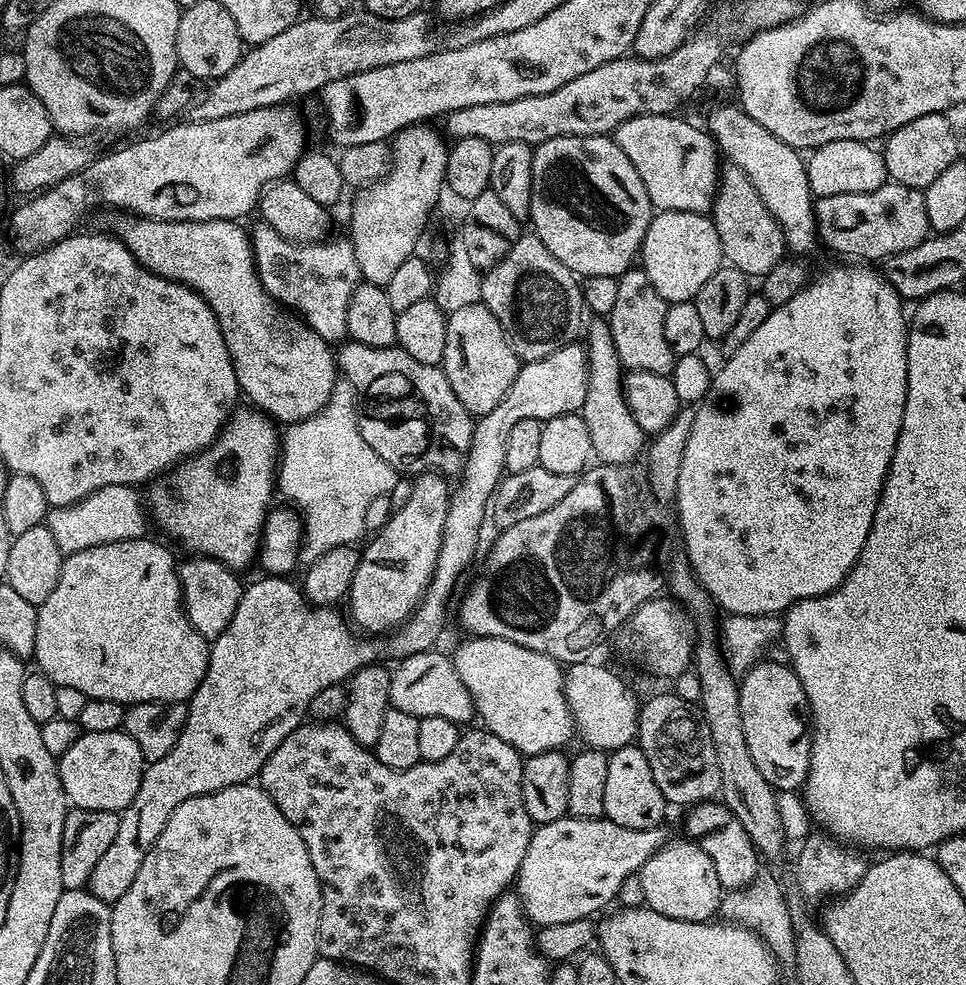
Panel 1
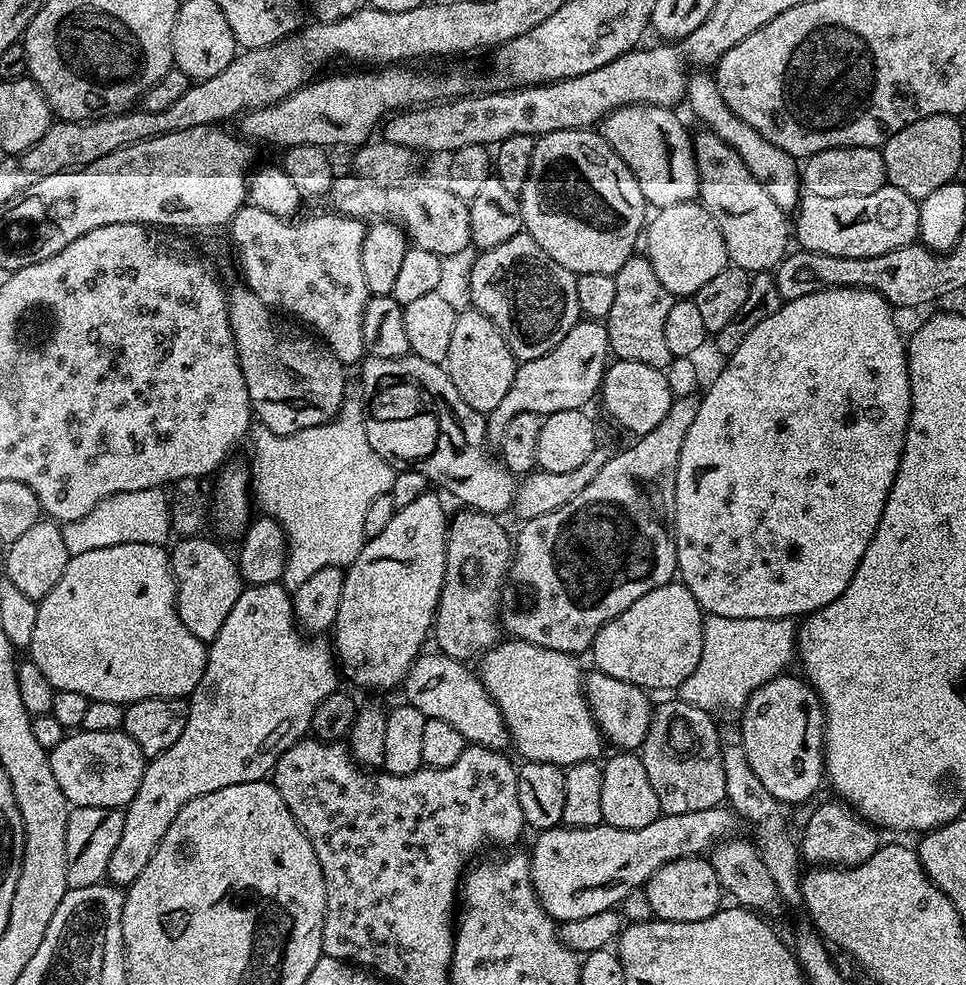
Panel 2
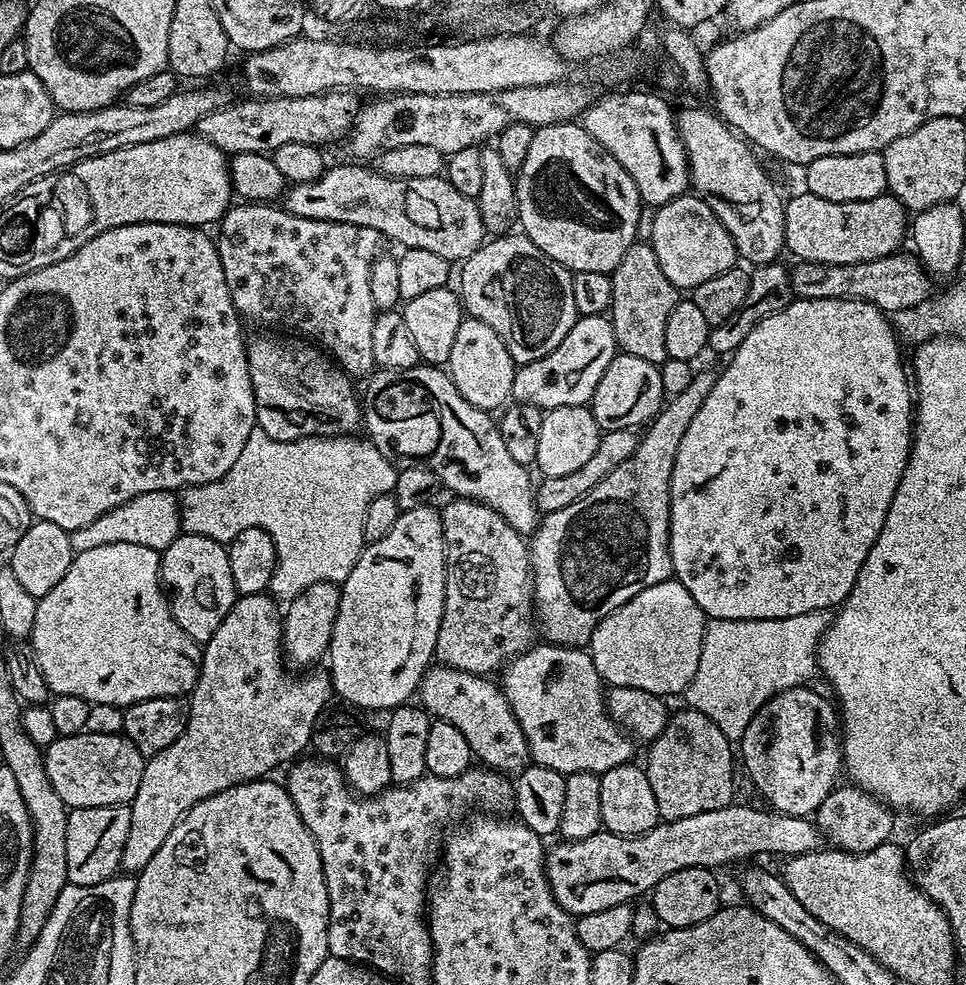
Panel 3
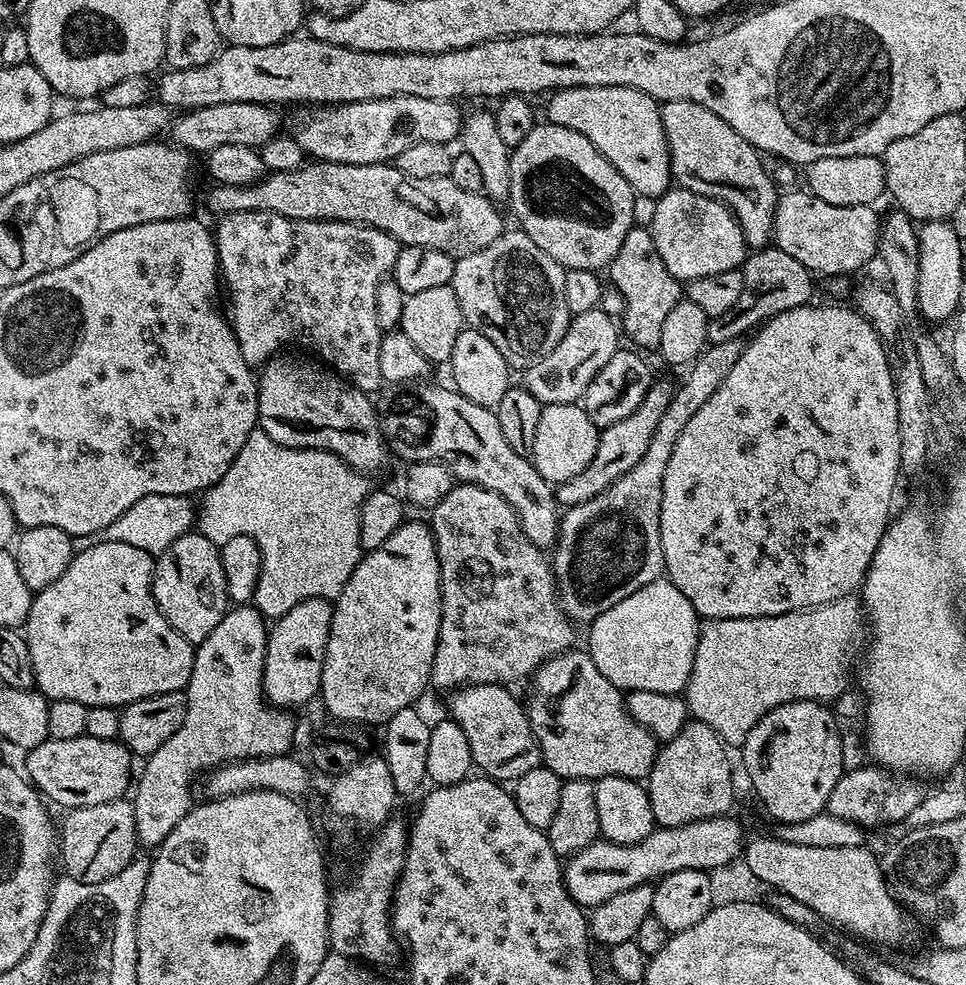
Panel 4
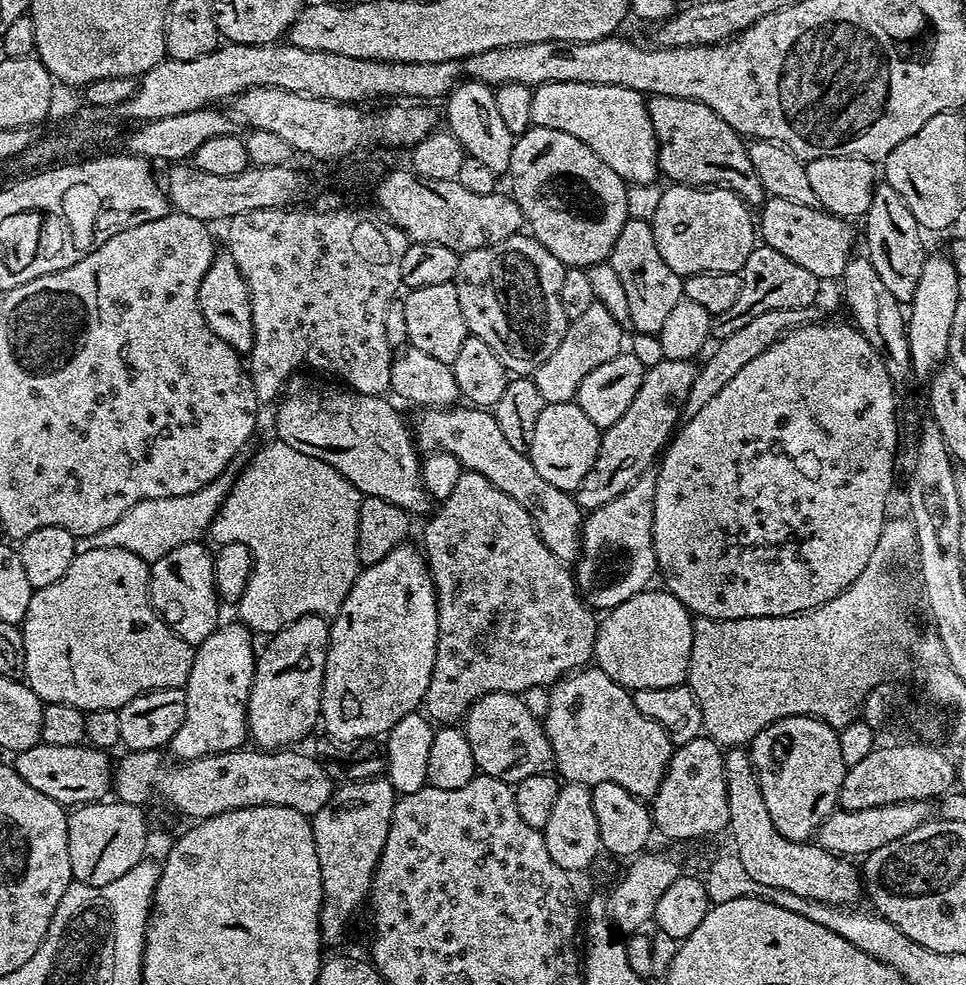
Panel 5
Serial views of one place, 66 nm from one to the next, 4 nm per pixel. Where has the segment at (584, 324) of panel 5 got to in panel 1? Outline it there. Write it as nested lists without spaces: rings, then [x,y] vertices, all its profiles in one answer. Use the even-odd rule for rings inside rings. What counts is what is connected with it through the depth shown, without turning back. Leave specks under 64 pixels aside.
[[[573,342],[554,350],[554,354],[546,354],[546,358],[521,363],[518,374],[514,382],[510,382],[510,390],[506,390],[502,402],[498,402],[498,406],[494,406],[490,414],[475,421],[470,450],[464,457],[464,465],[459,473],[460,485],[457,488],[455,485],[448,502],[442,546],[438,550],[438,562],[434,566],[432,581],[412,616],[388,638],[388,655],[403,658],[410,654],[426,652],[439,638],[440,631],[444,628],[444,615],[448,612],[448,599],[451,598],[460,575],[471,562],[472,555],[480,544],[480,527],[483,526],[484,520],[486,524],[492,495],[505,475],[506,441],[512,427],[526,418],[543,422],[550,418],[558,418],[562,414],[579,413],[584,405],[587,385],[588,353],[583,343]]]

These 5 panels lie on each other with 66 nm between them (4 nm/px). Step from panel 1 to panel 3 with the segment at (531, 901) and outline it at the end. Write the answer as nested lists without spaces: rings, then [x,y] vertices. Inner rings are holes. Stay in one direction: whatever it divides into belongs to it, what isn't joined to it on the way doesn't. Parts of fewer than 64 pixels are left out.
[[[733,802],[718,810],[706,810],[706,814],[663,821],[646,830],[646,834],[619,836],[601,830],[590,834],[590,838],[564,840],[553,848],[551,845],[544,858],[550,890],[562,910],[579,918],[635,901],[640,898],[635,896],[651,893],[662,878],[678,870],[720,870],[723,864],[732,864],[759,852],[773,852],[779,858],[787,858],[815,852],[821,847],[820,829],[809,817],[760,808]]]

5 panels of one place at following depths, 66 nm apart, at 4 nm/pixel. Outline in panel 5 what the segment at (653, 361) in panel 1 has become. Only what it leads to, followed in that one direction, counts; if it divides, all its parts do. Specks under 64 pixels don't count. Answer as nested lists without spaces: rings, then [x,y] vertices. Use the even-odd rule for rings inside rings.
[[[630,218],[624,223],[622,234],[618,234],[618,242],[614,242],[611,264],[612,272],[624,291],[629,322],[638,331],[655,337],[666,323],[670,310],[674,310],[674,306],[684,299],[684,281],[677,272],[670,270],[670,266],[666,266],[666,262],[662,262],[662,254],[658,254],[658,242],[654,242],[654,230],[647,219]]]

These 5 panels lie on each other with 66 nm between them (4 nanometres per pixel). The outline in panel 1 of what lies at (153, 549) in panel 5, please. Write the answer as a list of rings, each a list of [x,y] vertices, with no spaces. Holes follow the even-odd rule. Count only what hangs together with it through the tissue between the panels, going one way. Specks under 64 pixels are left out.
[[[130,484],[102,486],[102,490],[94,490],[94,494],[82,498],[77,504],[52,508],[46,523],[50,534],[54,534],[54,542],[58,542],[58,550],[65,556],[73,556],[82,550],[90,550],[90,546],[145,539],[149,535],[150,516],[141,493],[139,496],[136,492],[139,491]]]

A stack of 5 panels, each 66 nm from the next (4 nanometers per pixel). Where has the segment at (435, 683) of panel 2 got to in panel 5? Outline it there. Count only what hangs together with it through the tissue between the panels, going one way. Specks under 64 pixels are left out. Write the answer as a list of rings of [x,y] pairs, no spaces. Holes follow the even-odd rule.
[[[495,692],[478,698],[468,709],[467,716],[462,721],[462,731],[470,742],[470,750],[474,754],[477,769],[485,776],[493,776],[502,782],[513,786],[519,784],[522,778],[530,778],[530,774],[551,773],[554,768],[550,742],[544,733],[544,725],[534,713],[528,709],[527,699],[514,692]]]

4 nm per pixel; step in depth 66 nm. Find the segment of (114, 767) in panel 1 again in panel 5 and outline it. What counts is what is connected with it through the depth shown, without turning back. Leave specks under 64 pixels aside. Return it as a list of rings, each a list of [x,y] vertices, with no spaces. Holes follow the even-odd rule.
[[[38,743],[30,750],[17,752],[14,756],[16,773],[34,790],[42,790],[46,798],[54,798],[54,802],[65,806],[79,806],[100,802],[114,784],[114,760],[102,748],[93,748],[87,743],[74,746],[50,746]]]

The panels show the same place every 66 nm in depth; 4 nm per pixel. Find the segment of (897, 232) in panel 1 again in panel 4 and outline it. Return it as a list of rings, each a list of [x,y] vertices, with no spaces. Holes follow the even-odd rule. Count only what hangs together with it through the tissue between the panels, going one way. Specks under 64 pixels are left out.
[[[807,190],[783,193],[776,202],[772,240],[775,247],[786,250],[790,258],[802,262],[817,277],[848,276],[877,255],[882,216],[876,210],[870,204],[830,206],[830,202],[822,202]]]

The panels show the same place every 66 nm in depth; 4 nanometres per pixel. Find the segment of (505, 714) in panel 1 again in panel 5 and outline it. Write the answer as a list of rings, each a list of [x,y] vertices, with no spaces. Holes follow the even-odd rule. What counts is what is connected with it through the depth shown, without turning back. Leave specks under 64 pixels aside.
[[[585,666],[556,681],[551,685],[548,694],[548,709],[544,716],[542,712],[542,723],[546,738],[550,742],[555,771],[570,784],[591,786],[614,782],[622,786],[622,790],[630,790],[630,794],[640,800],[651,801],[666,774],[674,745],[666,730],[658,726],[658,722],[646,718],[646,714],[642,714],[642,710],[634,706],[632,692],[614,682],[614,679],[597,666]]]

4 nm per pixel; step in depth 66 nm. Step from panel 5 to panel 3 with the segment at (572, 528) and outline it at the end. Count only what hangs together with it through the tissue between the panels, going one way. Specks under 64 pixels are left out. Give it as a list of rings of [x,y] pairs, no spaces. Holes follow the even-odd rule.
[[[418,363],[412,368],[406,370],[394,370],[393,368],[381,368],[373,371],[371,375],[367,377],[366,383],[368,383],[368,400],[366,396],[366,407],[362,412],[362,428],[365,432],[367,439],[371,440],[372,445],[381,452],[387,460],[393,462],[424,462],[427,461],[427,456],[432,456],[430,461],[431,467],[436,470],[440,468],[448,468],[448,472],[440,472],[438,476],[439,483],[444,484],[460,498],[467,498],[470,500],[477,500],[482,502],[486,506],[490,506],[498,514],[502,514],[506,518],[506,522],[510,522],[510,526],[514,526],[514,530],[518,530],[518,534],[525,538],[531,537],[532,533],[536,531],[537,524],[542,519],[542,513],[536,506],[536,489],[534,487],[534,479],[525,465],[514,462],[514,457],[508,453],[505,444],[502,442],[502,434],[500,433],[500,425],[489,413],[483,412],[481,408],[475,408],[470,406],[470,402],[466,402],[466,398],[462,398],[462,394],[458,394],[458,390],[454,386],[451,376],[443,367],[433,366],[426,363]]]

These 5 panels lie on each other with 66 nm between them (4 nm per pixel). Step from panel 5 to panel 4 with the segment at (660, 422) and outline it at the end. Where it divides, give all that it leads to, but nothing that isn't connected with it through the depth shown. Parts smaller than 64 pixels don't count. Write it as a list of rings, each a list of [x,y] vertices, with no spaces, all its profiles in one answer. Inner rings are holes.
[[[653,379],[646,398],[642,398],[642,406],[638,406],[630,418],[622,418],[622,422],[614,422],[614,426],[600,429],[598,450],[594,450],[590,466],[586,466],[586,470],[582,470],[582,474],[577,474],[575,478],[555,485],[556,502],[561,509],[567,510],[582,502],[590,502],[590,498],[598,498],[606,486],[618,482],[626,470],[631,470],[642,459],[642,454],[646,454],[650,446],[650,438],[654,438],[654,430],[658,430],[658,422],[662,422],[662,414],[666,414],[666,406],[670,406],[673,391],[673,381]]]

